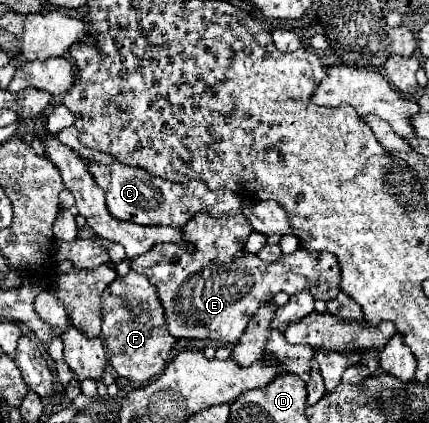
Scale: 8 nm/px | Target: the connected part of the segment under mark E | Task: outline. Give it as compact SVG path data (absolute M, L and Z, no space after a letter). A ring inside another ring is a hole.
M199 212L181 228L181 234L187 244L193 246L191 252L183 244L157 244L151 252L131 260L131 270L145 274L157 288L165 310L167 330L175 338L235 344L251 316L279 292L293 296L299 290L309 288L315 300L325 302L339 294L341 274L333 254L309 254L299 248L295 254L281 256L277 262L267 264L245 250L251 226L245 222L243 214L223 214L213 218L207 212ZM199 246L203 252L199 252Z

